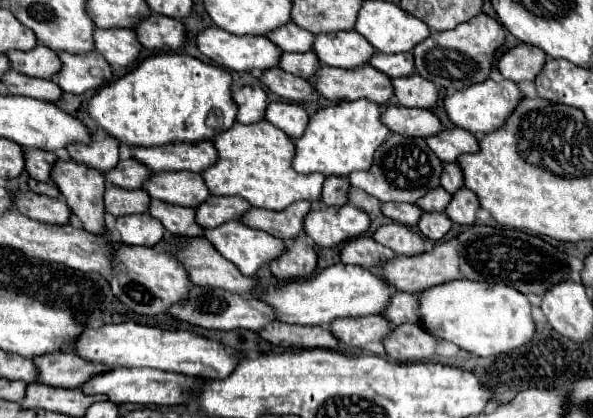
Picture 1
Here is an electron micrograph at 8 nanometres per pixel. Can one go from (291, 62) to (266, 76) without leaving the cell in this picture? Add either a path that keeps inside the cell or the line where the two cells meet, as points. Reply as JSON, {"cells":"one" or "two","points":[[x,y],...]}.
{"cells":"two","points":[[279,66],[279,69],[287,73],[292,73],[297,75],[297,77],[301,77],[301,79],[307,79],[307,81],[312,82]]}

